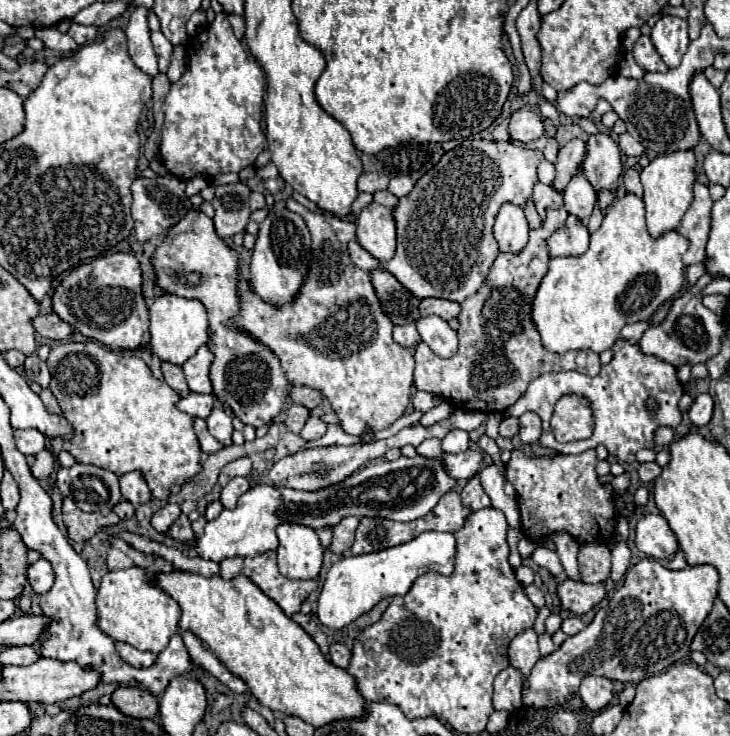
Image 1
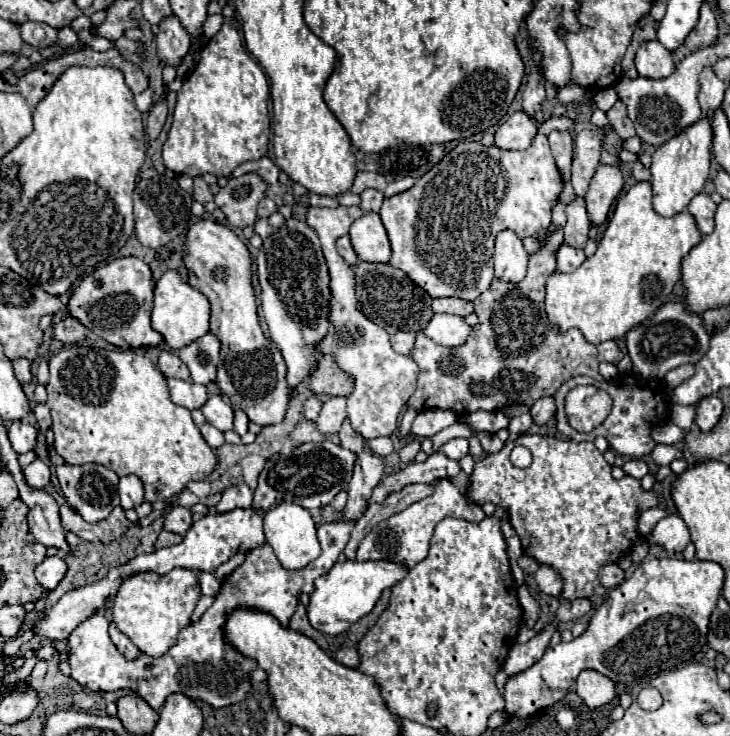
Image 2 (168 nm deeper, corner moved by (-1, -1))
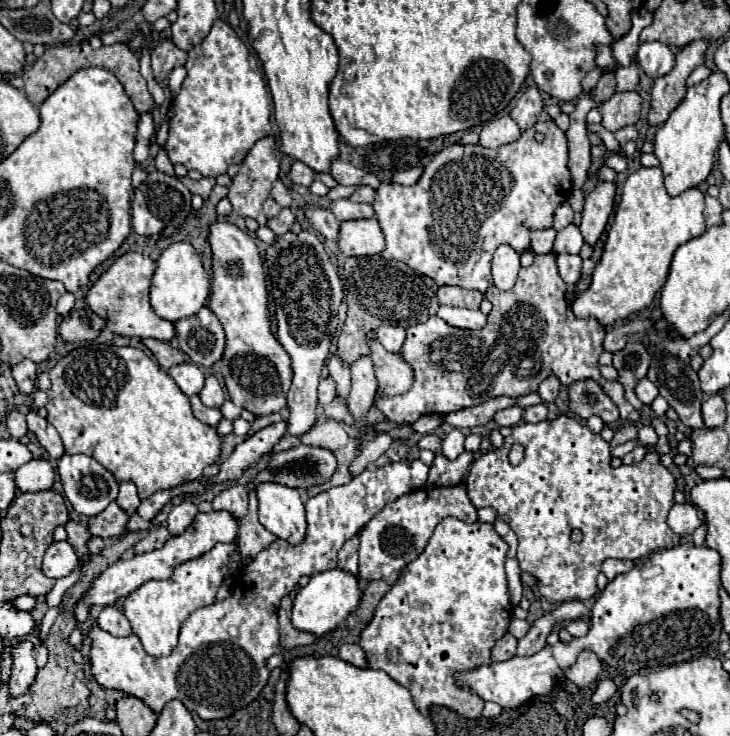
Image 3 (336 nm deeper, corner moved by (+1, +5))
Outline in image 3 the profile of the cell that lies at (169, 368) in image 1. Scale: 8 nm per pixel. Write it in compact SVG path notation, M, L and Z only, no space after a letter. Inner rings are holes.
M144 338L142 344L154 354L154 358L158 360L158 364L162 368L166 368L166 370L184 362L182 352L178 348L174 348L174 346L170 346L168 342L160 342L160 340L154 340L154 338Z

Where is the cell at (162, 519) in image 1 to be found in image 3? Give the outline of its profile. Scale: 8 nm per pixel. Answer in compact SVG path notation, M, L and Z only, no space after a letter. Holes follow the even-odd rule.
M184 498L168 514L168 530L170 530L170 534L172 536L182 534L182 530L186 530L186 526L190 526L190 522L194 522L196 514L198 514L196 504L190 498Z

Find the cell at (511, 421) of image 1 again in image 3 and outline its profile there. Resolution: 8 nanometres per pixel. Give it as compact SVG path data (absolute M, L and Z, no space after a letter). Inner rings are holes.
M538 404L538 406L530 406L526 408L526 414L524 414L524 420L526 422L542 422L548 418L548 408L544 404Z

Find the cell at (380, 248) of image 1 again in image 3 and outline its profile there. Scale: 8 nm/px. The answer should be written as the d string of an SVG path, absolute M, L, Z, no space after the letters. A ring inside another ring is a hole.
M348 220L340 224L338 248L344 256L372 256L384 250L384 234L378 220Z

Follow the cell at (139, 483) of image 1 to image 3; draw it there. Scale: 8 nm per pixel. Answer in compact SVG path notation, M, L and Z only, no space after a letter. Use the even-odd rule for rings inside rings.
M122 482L120 484L120 492L116 498L116 504L126 512L126 514L136 514L138 506L140 506L140 498L136 492L136 486L132 482Z

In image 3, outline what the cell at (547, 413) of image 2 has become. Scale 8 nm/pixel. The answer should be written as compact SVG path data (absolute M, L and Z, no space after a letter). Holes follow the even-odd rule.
M550 376L550 378L546 378L542 384L540 384L540 388L538 388L538 394L542 396L542 402L554 402L556 400L556 396L558 396L558 392L560 392L560 382L558 382L558 378L554 378L554 376Z

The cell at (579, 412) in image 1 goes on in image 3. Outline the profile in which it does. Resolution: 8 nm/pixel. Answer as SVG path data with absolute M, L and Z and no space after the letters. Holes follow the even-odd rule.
M560 414L554 420L544 420L538 424L520 422L512 428L512 436L504 438L504 446L500 450L490 450L484 456L476 458L470 466L470 474L466 478L466 488L470 502L476 508L490 506L518 536L518 562L520 570L534 576L540 594L552 602L568 602L568 600L586 600L598 596L596 576L600 574L600 564L606 558L628 558L638 560L658 548L672 548L680 542L680 534L670 530L666 524L668 510L674 502L676 478L674 474L662 466L660 454L646 454L638 464L612 468L610 466L611 450L627 441L638 438L638 428L634 424L624 424L613 439L606 442L600 434L594 434L586 424L578 422L568 414ZM512 444L524 446L524 460L518 466L508 462L508 452ZM580 528L584 538L580 544L570 540L570 532Z

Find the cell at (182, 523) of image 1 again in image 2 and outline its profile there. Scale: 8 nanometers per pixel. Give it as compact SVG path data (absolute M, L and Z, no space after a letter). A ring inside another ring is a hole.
M162 530L158 540L156 540L156 548L166 548L166 546L174 546L174 544L180 544L182 536L180 534L172 534L172 532L166 532Z

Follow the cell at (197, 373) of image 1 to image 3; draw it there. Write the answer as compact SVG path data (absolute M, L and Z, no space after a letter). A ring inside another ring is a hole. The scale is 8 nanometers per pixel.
M202 306L202 310L190 318L178 320L176 338L182 352L200 368L210 368L222 358L226 342L224 328L208 306Z

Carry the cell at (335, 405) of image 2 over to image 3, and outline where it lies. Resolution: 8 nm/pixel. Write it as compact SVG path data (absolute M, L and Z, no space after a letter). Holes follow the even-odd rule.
M332 354L328 358L326 366L328 366L328 374L338 384L338 396L348 398L348 392L350 392L350 364L344 362L342 358L338 358L338 354Z

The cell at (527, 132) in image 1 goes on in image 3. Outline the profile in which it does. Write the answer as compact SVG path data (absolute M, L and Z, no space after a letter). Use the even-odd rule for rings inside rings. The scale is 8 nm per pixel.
M504 116L504 118L490 120L488 124L484 124L478 144L484 148L500 148L504 144L516 142L518 138L520 138L518 124L510 116Z

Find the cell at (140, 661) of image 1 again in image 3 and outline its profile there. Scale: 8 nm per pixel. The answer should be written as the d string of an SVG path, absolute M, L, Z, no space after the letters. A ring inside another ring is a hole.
M106 606L106 608L98 614L96 624L98 624L102 630L114 634L114 636L128 636L128 634L132 632L128 618L126 618L124 612L118 610L116 606Z

